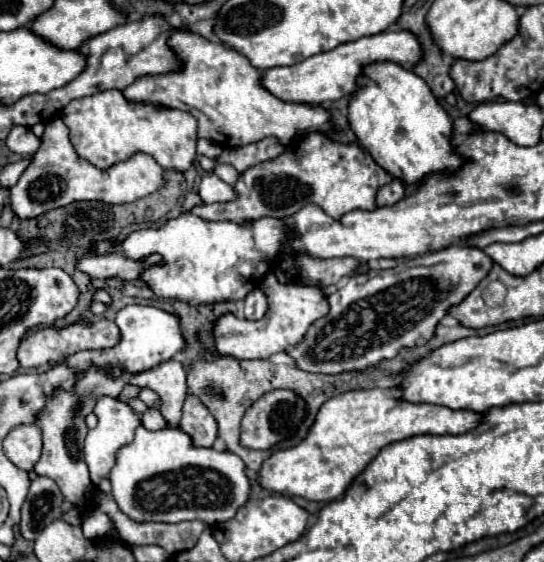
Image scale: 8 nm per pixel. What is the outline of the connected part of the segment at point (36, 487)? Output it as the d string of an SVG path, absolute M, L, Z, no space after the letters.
M37 477L29 485L27 499L21 507L21 521L19 521L19 533L21 535L37 535L41 529L45 529L51 521L55 521L61 515L61 503L63 493L57 487L57 483L49 477Z

